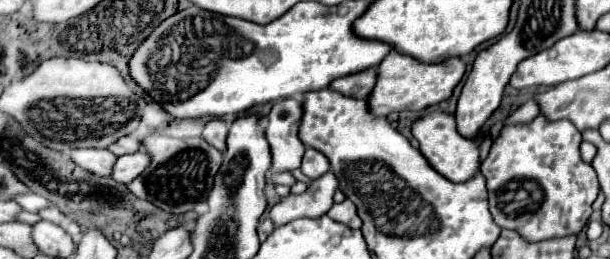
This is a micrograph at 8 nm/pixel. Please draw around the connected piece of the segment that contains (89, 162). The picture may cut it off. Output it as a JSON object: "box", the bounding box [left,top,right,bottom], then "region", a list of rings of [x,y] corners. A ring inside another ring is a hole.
{"box":[71,149,117,175],"region":[[[73,149],[71,159],[95,175],[111,175],[117,155],[109,149]]]}

